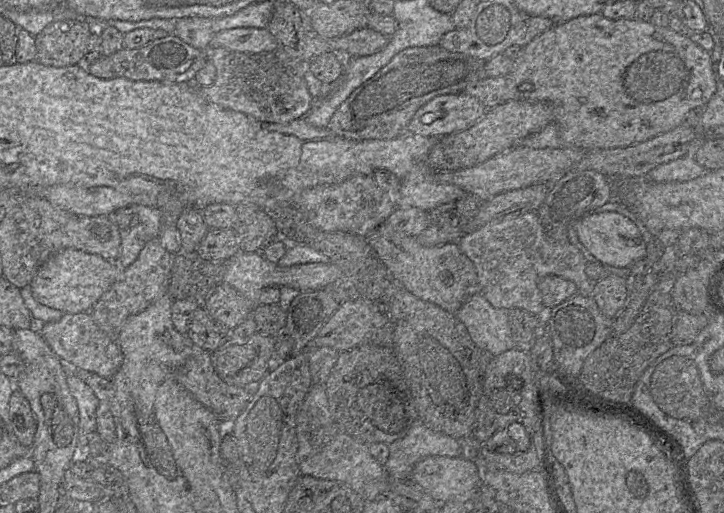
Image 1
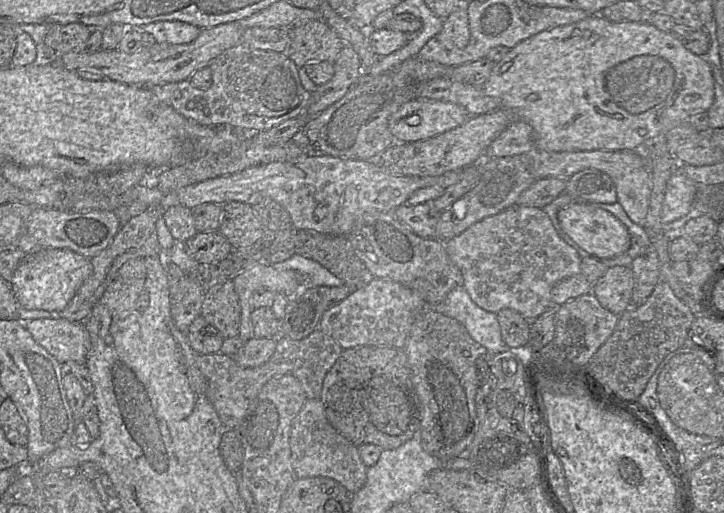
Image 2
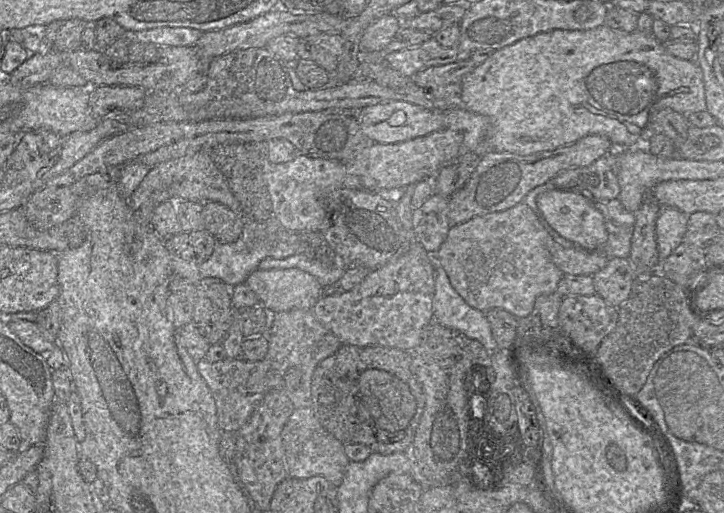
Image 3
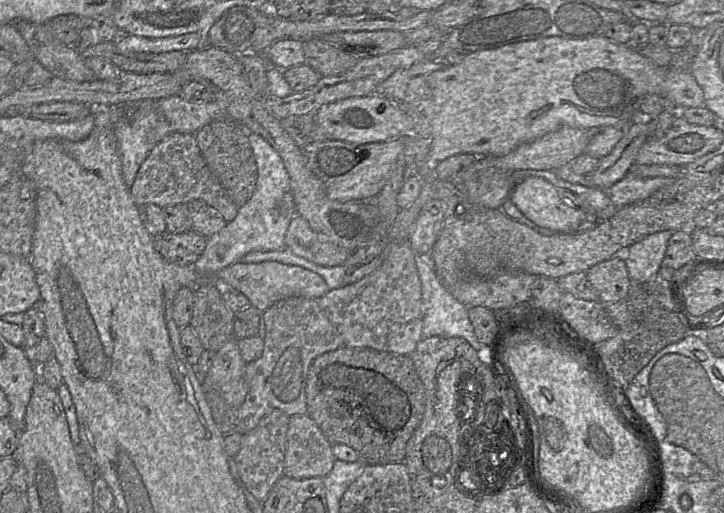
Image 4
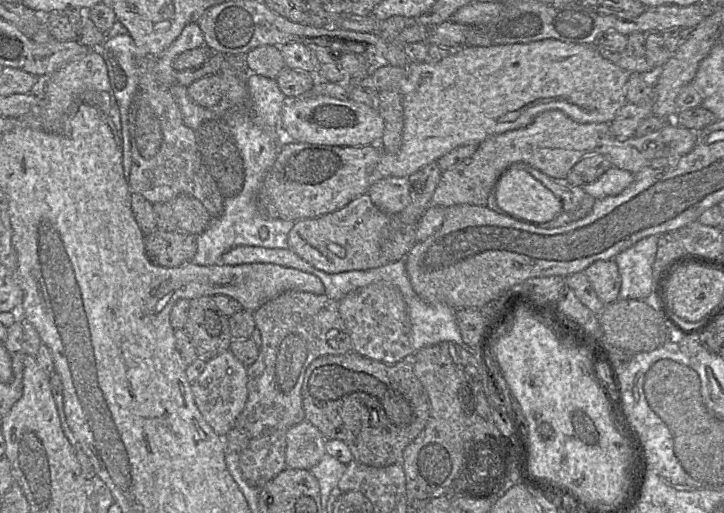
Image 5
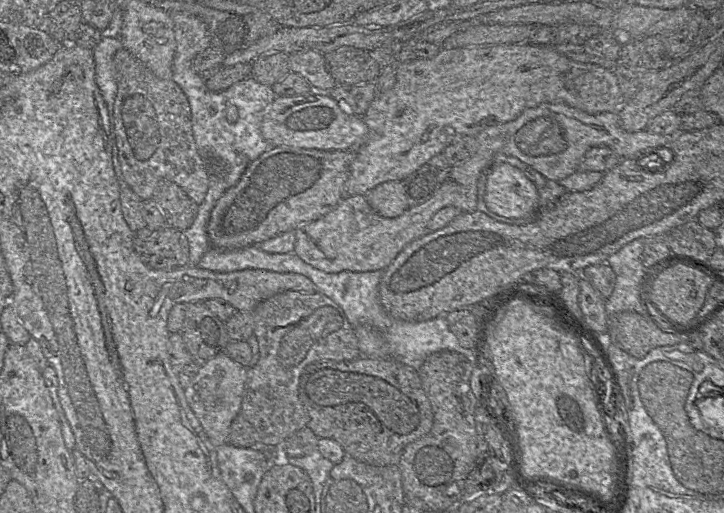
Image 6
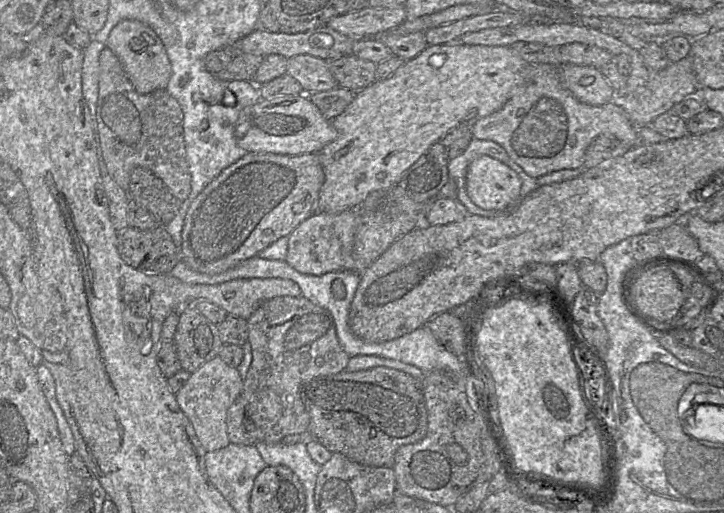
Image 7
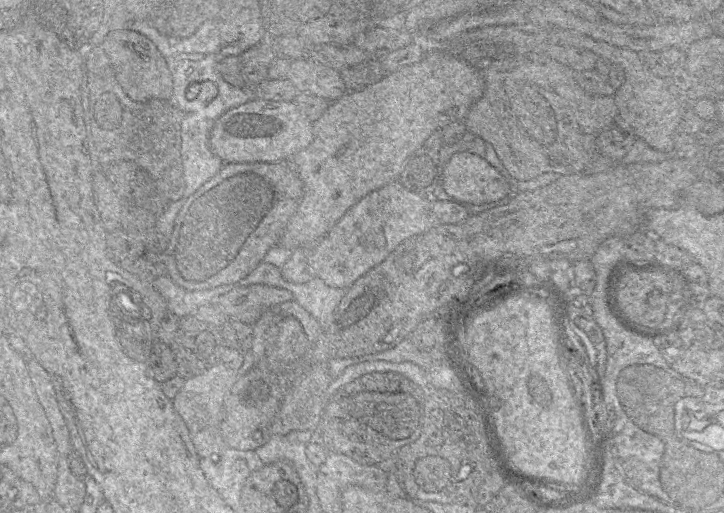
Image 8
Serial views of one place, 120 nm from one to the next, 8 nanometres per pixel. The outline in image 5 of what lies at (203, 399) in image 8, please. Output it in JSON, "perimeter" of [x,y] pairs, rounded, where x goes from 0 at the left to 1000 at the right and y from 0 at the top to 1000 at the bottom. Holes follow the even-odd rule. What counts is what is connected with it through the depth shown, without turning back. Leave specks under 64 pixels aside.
{"perimeter":[[[314,682],[285,704],[280,725],[264,745],[264,760],[282,819],[301,850],[309,852],[325,830],[341,782],[341,715]]]}

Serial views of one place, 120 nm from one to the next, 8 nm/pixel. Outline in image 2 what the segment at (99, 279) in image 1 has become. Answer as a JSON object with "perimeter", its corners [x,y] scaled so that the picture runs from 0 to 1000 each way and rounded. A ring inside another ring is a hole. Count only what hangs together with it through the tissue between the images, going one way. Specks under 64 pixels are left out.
{"perimeter":[[[58,483],[22,522],[12,556],[25,595],[37,604],[86,606],[127,528],[126,505],[95,485]]]}

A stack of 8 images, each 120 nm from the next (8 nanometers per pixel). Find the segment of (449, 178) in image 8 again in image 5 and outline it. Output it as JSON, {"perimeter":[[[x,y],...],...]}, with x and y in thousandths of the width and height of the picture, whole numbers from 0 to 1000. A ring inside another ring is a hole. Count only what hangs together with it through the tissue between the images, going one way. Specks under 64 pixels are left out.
{"perimeter":[[[704,324],[684,361],[684,388],[689,405],[709,425],[749,437],[776,413],[775,390],[736,343]]]}

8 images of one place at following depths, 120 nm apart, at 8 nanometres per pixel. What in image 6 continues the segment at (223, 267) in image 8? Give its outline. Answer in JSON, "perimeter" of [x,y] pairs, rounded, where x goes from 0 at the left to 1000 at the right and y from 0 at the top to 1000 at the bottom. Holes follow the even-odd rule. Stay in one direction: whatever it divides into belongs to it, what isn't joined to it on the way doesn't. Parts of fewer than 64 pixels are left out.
{"perimeter":[[[373,287],[343,322],[329,355],[294,404],[285,442],[291,485],[327,487],[344,481],[394,452],[407,450],[412,442],[449,421],[477,386],[475,365],[489,306],[489,292]]]}

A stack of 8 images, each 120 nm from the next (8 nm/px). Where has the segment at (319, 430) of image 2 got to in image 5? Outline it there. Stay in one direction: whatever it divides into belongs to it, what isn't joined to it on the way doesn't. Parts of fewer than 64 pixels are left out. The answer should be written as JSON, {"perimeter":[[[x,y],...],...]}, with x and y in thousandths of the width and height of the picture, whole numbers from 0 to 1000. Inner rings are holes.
{"perimeter":[[[421,817],[395,840],[395,912],[428,918],[450,885],[450,856]]]}

